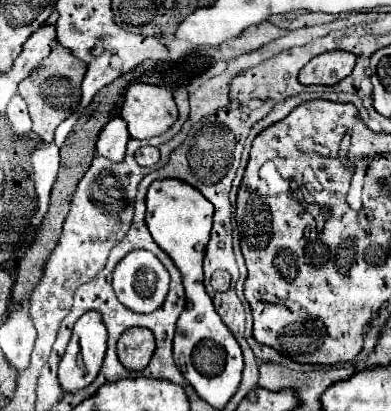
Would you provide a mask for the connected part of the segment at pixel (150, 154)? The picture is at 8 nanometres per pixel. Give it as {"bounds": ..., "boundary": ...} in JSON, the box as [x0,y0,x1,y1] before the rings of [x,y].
{"bounds":[135,147,159,167],"boundary":[[[141,147],[137,153],[135,153],[135,159],[139,165],[143,167],[153,167],[157,161],[159,161],[159,149],[157,147]]]}

